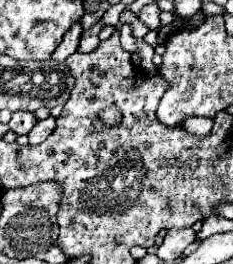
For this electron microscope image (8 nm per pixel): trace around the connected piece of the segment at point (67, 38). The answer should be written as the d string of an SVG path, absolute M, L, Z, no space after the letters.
M73 23L73 25L71 25L71 29L63 35L61 45L59 45L59 47L55 49L55 53L53 53L53 59L55 59L55 61L65 61L71 53L77 51L81 31L83 31L83 25L81 25L81 23Z

